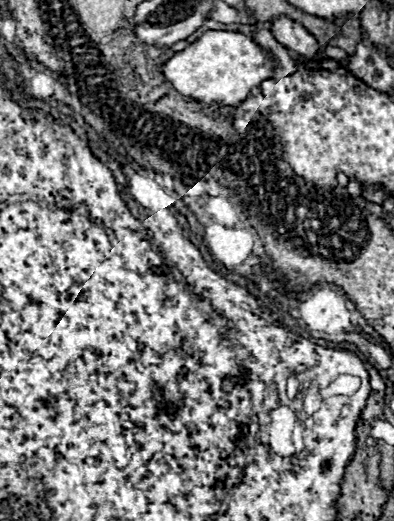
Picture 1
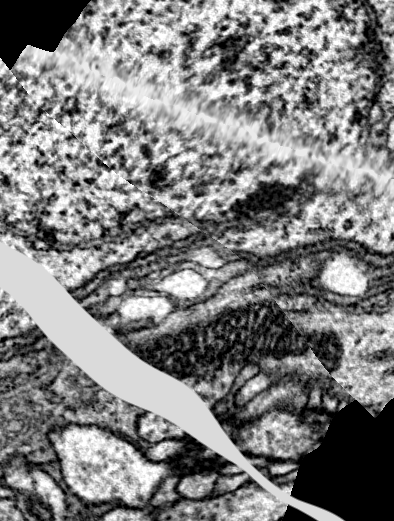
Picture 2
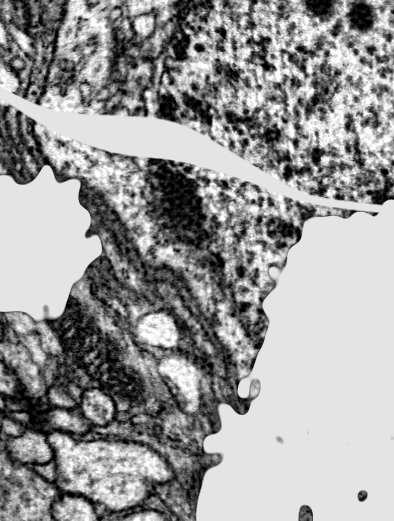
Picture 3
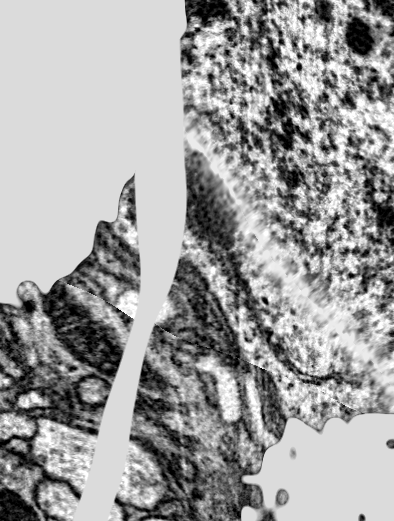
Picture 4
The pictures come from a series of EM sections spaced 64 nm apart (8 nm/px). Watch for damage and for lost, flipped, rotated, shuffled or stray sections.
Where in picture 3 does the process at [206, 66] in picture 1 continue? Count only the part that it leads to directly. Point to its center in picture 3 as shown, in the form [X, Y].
[116, 472]

